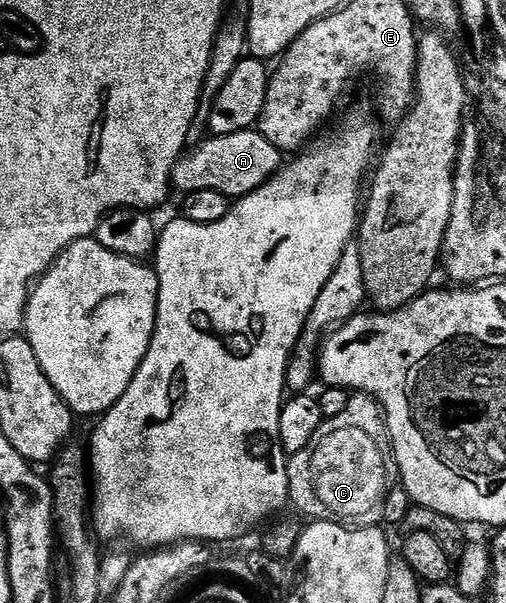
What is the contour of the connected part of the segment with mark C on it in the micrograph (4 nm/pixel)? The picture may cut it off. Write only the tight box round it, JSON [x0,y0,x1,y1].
[287,394,393,524]

